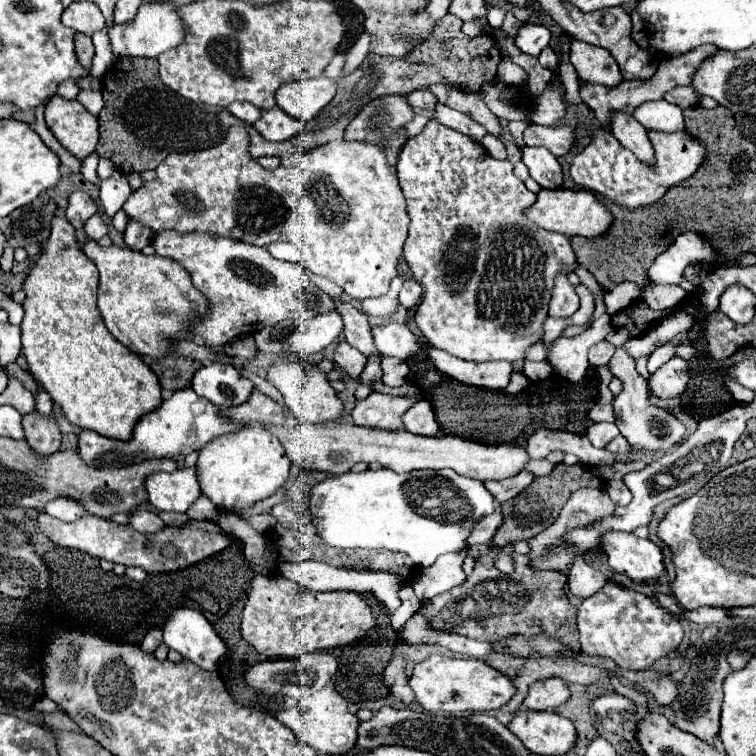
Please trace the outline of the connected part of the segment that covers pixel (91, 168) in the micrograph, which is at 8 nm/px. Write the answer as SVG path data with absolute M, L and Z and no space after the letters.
M96 153L88 155L88 157L82 161L82 175L84 175L84 179L88 179L88 181L92 181L92 183L98 181L98 177L96 177L98 161L100 161L100 157L98 157Z

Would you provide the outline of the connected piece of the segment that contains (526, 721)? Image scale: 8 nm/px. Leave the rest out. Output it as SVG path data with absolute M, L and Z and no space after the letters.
M518 709L508 729L526 749L540 755L564 755L576 741L576 729L570 719L546 711Z

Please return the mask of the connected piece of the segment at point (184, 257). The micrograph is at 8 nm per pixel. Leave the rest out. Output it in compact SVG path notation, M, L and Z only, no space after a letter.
M170 229L156 233L154 247L156 255L166 255L184 265L192 275L194 287L210 299L210 313L192 329L192 335L210 347L222 347L244 333L244 327L248 325L312 319L312 315L334 309L330 295L320 291L298 263L274 259L266 247L208 233L178 233Z

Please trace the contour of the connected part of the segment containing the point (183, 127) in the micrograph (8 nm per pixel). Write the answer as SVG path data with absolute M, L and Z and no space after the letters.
M118 59L102 77L104 109L98 115L100 141L96 153L110 159L118 171L142 173L156 169L170 153L192 153L226 139L220 107L188 101L168 89L158 77L156 59Z

